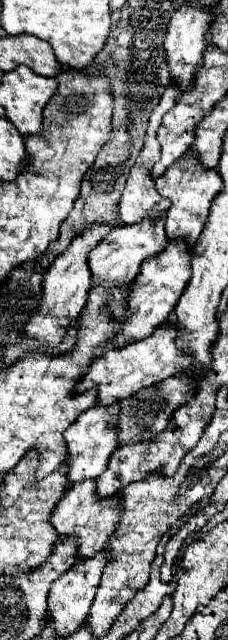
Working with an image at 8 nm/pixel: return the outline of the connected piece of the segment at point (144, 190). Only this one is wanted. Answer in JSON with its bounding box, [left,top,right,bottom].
[119,83,179,225]

